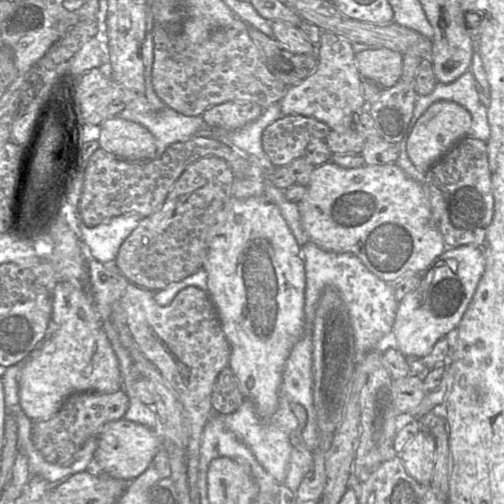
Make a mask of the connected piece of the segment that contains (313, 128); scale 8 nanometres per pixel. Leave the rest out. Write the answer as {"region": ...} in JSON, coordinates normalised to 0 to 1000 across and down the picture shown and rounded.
{"region":[[[567,228],[528,252],[520,266],[520,292],[540,329],[569,329],[601,312],[617,278],[645,278],[653,262],[647,246],[623,234]]]}

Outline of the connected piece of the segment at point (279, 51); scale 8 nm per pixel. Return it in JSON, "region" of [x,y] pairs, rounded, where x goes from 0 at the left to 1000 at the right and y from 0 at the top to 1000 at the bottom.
{"region":[[[500,50],[492,65],[532,139],[569,173],[595,165],[627,135],[625,107],[585,107]]]}

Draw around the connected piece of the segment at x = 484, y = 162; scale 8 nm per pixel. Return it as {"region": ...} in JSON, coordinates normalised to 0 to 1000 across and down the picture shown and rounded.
{"region":[[[921,272],[845,343],[837,371],[861,442],[887,492],[935,486],[954,492],[978,431],[978,385],[964,282]]]}

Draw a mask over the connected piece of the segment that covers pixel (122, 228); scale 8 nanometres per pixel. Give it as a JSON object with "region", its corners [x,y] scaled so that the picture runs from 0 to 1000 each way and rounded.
{"region":[[[254,425],[218,433],[188,450],[175,450],[159,433],[161,478],[171,486],[171,500],[204,524],[224,520],[240,484],[272,452],[278,437],[274,425]]]}

